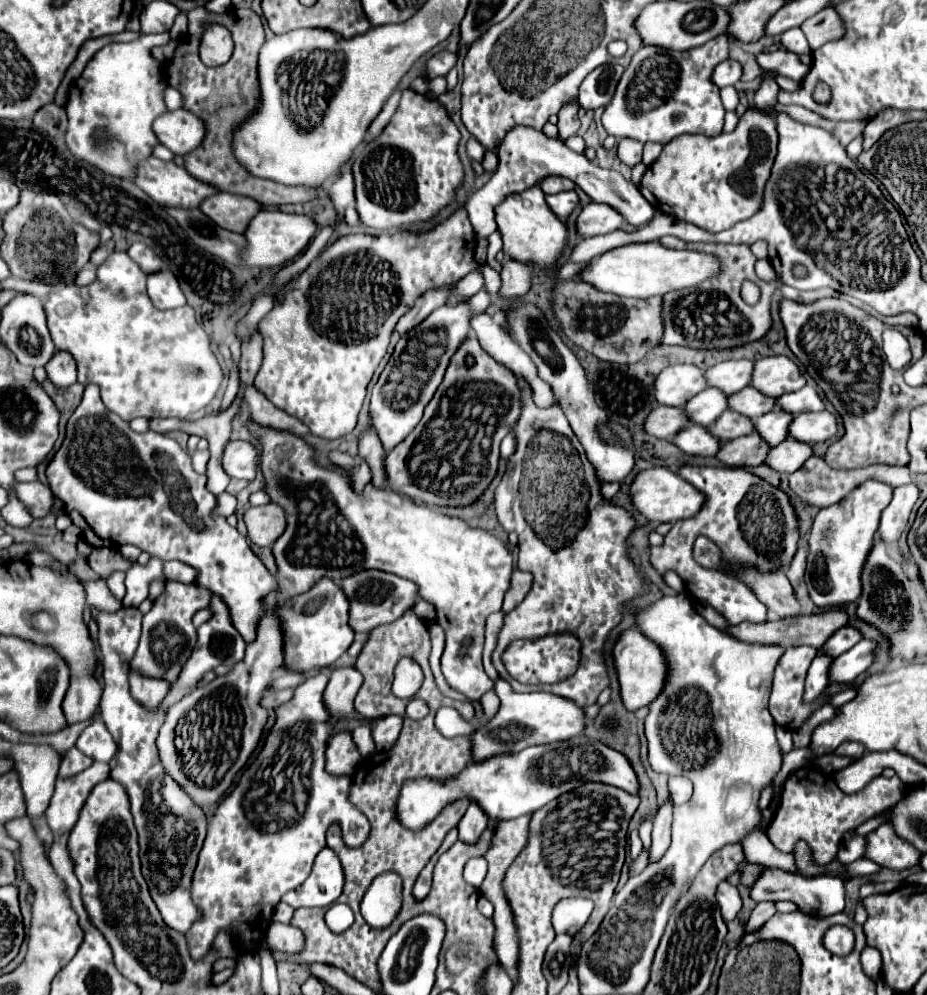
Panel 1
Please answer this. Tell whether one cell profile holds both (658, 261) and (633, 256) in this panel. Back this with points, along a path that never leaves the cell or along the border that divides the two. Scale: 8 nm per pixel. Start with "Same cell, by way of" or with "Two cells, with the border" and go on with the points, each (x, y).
Same cell, by way of (646, 257)

